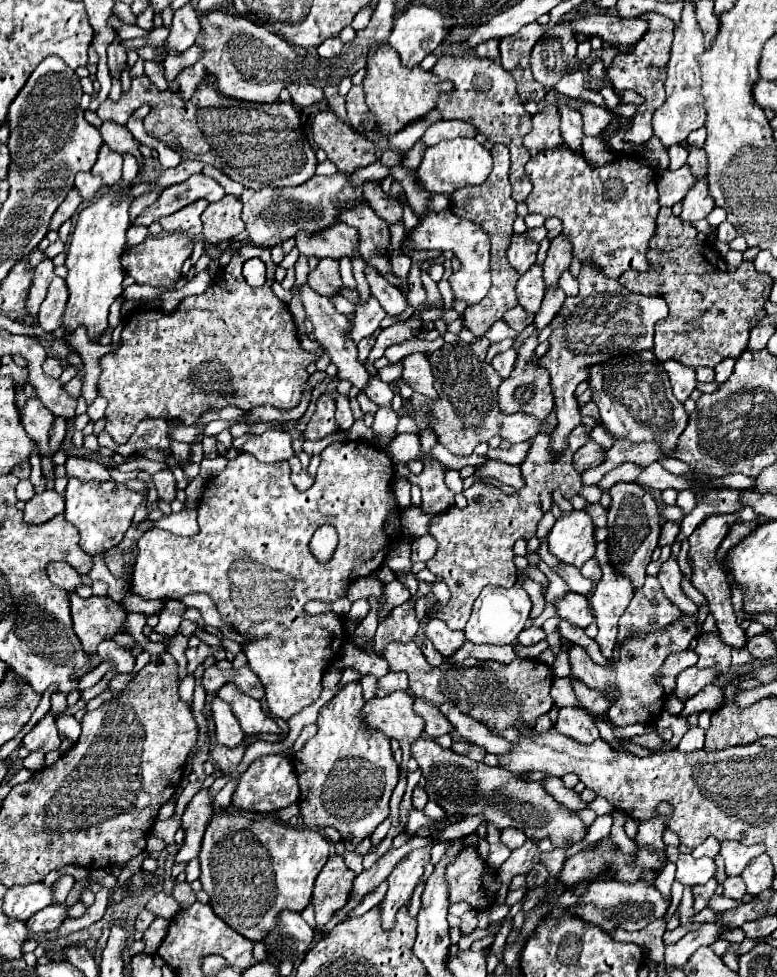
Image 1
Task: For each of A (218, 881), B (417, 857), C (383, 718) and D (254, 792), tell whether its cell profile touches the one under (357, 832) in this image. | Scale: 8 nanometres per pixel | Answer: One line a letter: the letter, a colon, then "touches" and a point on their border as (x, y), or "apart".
A: touches (313, 829)
B: apart
C: touches (371, 727)
D: touches (296, 778)

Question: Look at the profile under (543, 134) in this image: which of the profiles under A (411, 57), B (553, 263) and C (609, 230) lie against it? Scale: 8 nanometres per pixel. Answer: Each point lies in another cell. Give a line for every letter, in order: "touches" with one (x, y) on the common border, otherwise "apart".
A: apart
B: apart
C: touches (544, 151)

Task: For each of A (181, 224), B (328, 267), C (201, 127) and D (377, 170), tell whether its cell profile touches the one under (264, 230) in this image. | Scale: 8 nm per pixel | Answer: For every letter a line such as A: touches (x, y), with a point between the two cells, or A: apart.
A: apart
B: apart
C: touches (280, 187)
D: touches (352, 181)

